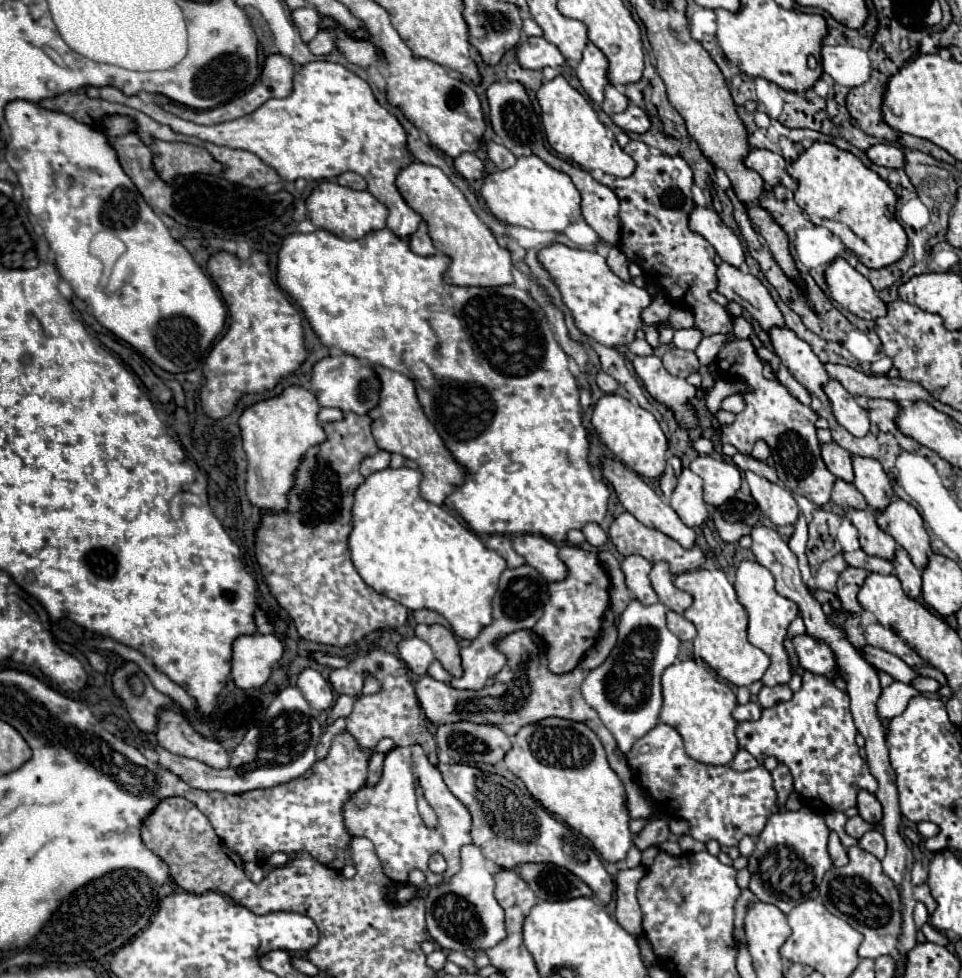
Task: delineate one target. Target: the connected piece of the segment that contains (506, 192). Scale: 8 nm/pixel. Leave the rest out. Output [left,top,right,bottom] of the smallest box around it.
[480,156,582,232]

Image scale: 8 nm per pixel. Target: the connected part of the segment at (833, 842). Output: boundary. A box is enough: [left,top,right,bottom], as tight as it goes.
[828,832,848,866]

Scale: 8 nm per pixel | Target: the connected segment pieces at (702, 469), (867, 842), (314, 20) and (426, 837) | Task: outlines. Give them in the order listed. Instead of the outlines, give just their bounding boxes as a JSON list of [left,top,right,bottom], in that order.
[[690,456,740,506],[858,830,886,858],[290,6,320,44],[344,744,472,886]]

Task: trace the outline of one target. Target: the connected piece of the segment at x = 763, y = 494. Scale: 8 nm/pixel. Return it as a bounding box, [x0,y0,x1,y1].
[746,472,800,526]

